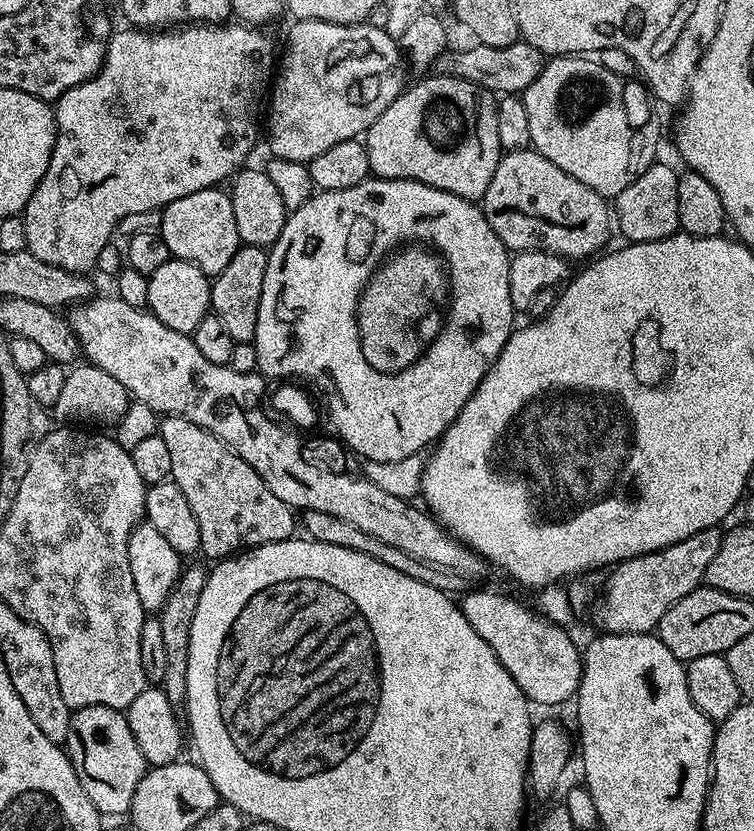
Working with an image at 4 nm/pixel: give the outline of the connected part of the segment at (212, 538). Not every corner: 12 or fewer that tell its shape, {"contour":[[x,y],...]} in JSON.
{"contour":[[181,416],[158,434],[219,562],[293,539],[298,520],[252,467]]}

